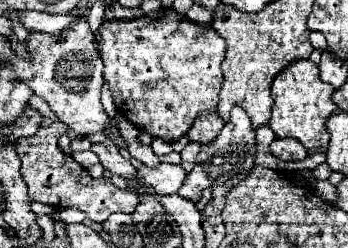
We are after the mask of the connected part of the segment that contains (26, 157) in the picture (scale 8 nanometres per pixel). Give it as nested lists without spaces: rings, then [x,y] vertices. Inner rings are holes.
[[[52,121],[48,127],[40,127],[32,137],[20,137],[16,143],[18,157],[22,161],[22,179],[28,185],[28,193],[32,201],[40,201],[54,207],[78,207],[82,209],[88,219],[92,221],[106,221],[108,215],[120,213],[134,213],[138,195],[130,189],[118,189],[106,179],[92,179],[84,167],[80,167],[70,155],[58,149],[58,139],[68,127],[62,121]]]

